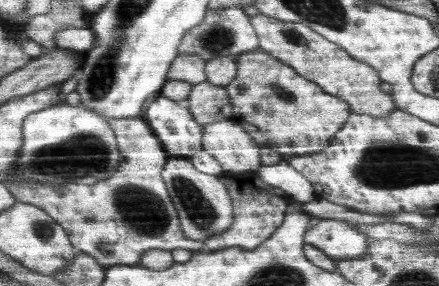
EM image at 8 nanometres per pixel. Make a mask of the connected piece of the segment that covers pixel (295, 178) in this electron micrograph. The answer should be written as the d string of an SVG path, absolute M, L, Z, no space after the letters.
M284 157L274 166L260 167L257 174L265 184L281 188L288 193L292 201L307 203L315 198L312 184L288 164Z

